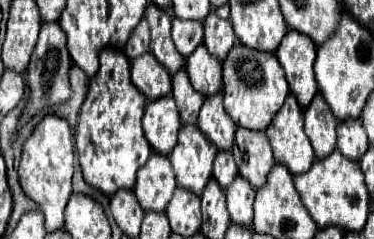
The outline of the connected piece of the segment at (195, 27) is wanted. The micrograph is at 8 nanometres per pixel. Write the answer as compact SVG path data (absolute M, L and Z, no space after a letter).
M174 17L172 19L172 39L182 57L188 57L200 43L202 43L204 27L200 21L184 21Z

